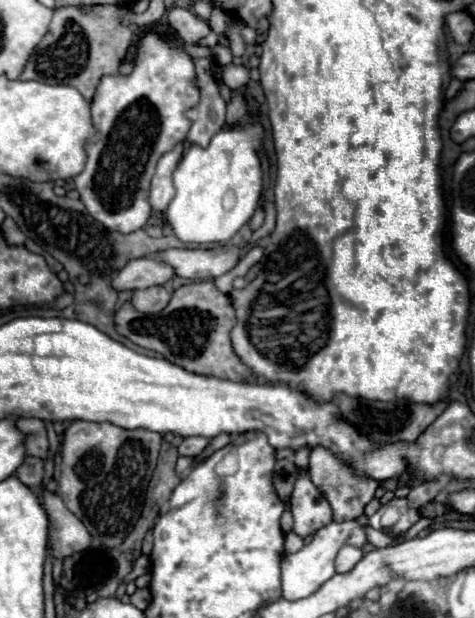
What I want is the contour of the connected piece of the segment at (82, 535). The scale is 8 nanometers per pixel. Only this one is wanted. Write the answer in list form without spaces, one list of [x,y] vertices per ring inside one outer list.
[[[44,490],[42,500],[44,500],[44,510],[54,524],[54,528],[50,530],[54,556],[66,558],[74,552],[90,548],[90,534],[86,532],[86,526],[64,506],[60,496]]]

